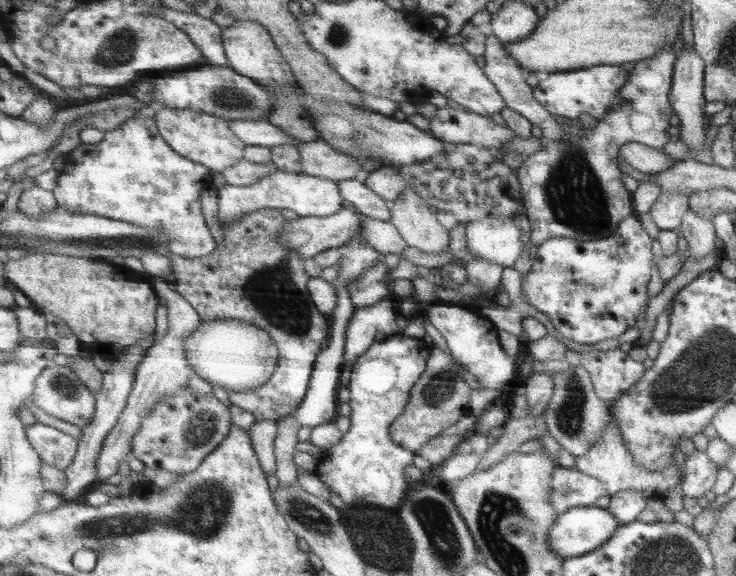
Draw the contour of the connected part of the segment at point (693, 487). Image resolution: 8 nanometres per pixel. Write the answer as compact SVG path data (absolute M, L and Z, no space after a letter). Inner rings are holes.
M695 449L691 454L684 455L684 474L680 482L683 497L696 499L703 496L707 490L712 490L716 475L717 470L705 452Z

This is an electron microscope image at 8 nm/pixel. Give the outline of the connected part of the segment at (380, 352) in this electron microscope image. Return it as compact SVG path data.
M403 332L376 342L352 365L348 386L351 428L341 442L325 450L315 471L343 502L371 502L385 508L397 508L407 500L412 484L406 470L413 467L416 454L393 441L391 426L410 404L412 390L427 370L432 348L428 339L413 338Z

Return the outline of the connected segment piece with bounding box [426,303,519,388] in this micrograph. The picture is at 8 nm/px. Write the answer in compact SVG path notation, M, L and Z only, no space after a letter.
M433 304L426 314L428 322L432 323L446 339L450 352L465 364L468 372L473 374L481 386L485 388L501 388L505 382L513 378L515 368L513 356L508 355L497 340L497 328L481 314L470 312L465 306L457 304Z

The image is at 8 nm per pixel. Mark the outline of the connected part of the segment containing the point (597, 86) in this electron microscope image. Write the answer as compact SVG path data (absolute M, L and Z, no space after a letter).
M597 65L573 71L536 73L539 82L532 88L532 95L545 110L567 120L579 120L579 113L589 113L595 120L601 119L613 105L621 105L625 100L619 96L619 87L627 81L628 72L619 65Z

